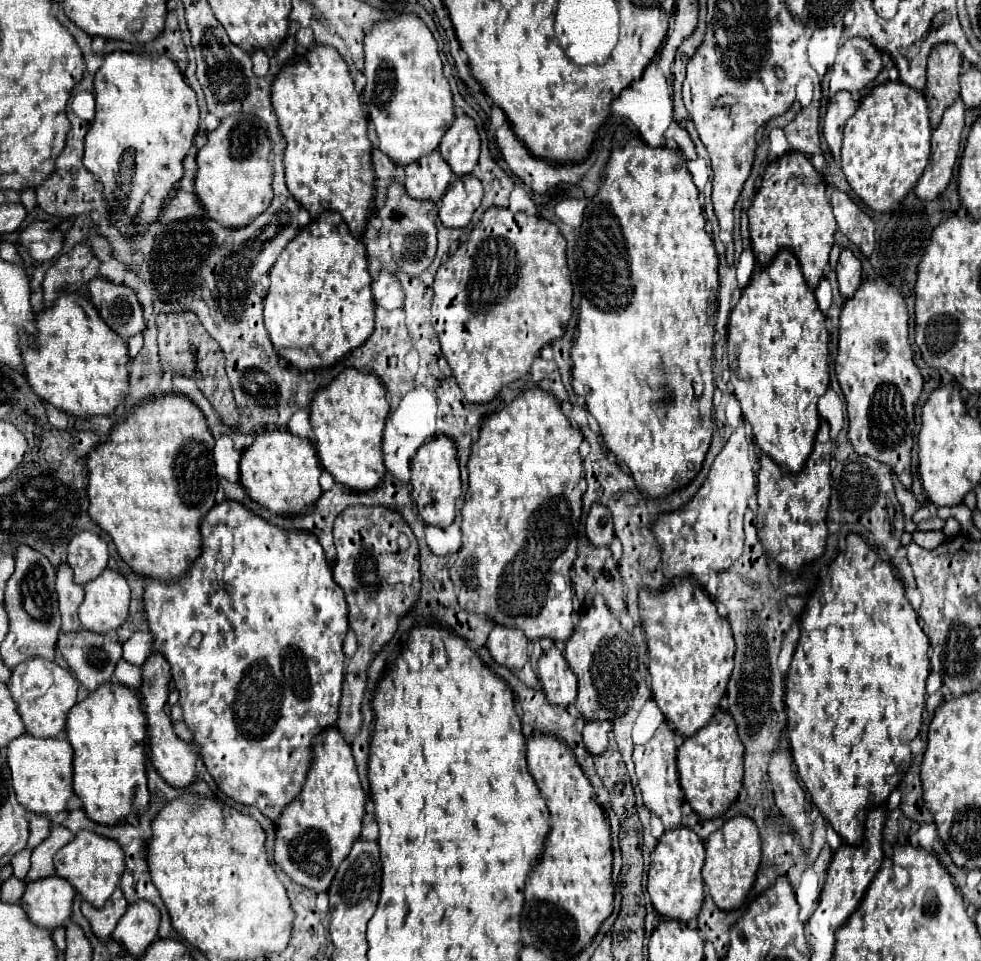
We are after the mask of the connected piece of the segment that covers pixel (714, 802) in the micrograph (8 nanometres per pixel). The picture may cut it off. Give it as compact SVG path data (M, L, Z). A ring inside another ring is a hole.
M717 709L715 715L711 717L711 721L703 729L699 729L691 737L683 737L683 745L677 749L677 767L679 767L681 789L685 793L687 803L693 807L693 811L703 819L721 815L739 795L741 779L743 779L743 743L737 735L737 725L735 725L733 715L729 711Z

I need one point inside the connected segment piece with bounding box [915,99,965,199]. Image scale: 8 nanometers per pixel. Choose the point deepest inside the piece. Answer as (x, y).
(945, 141)

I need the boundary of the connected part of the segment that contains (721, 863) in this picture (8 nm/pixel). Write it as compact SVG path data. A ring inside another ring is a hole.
M735 815L727 819L721 825L721 829L713 831L705 839L705 865L701 875L709 889L711 899L719 909L735 909L743 903L755 881L759 861L761 861L759 833L755 823L747 815Z

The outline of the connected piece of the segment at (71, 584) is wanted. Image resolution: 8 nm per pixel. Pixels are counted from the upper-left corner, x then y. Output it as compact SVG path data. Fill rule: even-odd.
M67 563L57 567L55 589L59 595L59 611L61 611L61 629L63 631L79 631L83 629L77 619L77 609L83 601L83 587L73 581L73 571Z

